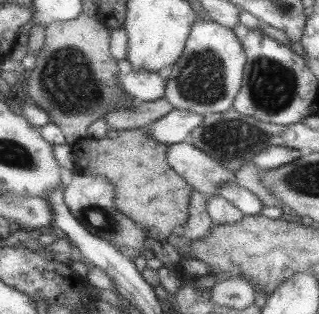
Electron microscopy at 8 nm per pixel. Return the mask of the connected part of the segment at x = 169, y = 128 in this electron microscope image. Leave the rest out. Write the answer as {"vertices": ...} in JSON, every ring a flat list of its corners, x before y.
{"vertices":[[174,108,171,113,153,122,145,129,157,142,178,144,201,125,203,119,204,116,199,113]]}

